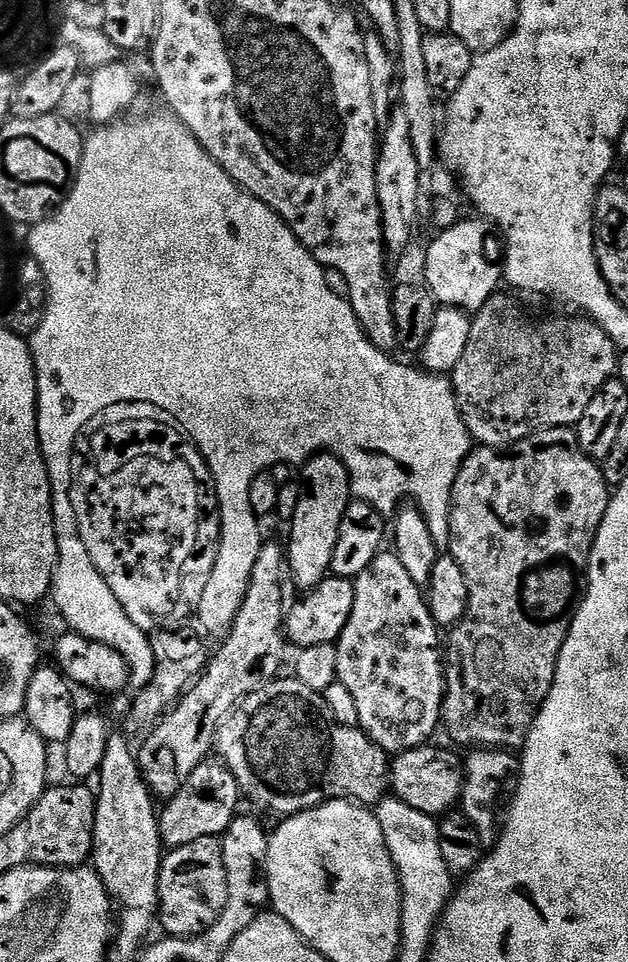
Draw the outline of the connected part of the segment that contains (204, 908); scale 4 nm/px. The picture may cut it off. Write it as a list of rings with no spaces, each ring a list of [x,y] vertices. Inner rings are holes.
[[[203,834],[197,835],[198,838],[189,839],[186,846],[181,848],[173,848],[163,857],[160,865],[160,906],[159,911],[164,912],[164,928],[169,937],[172,938],[195,938],[201,934],[207,933],[220,920],[221,914],[224,913],[225,908],[228,907],[228,863],[224,861],[224,846],[223,843],[215,836],[206,836]]]

